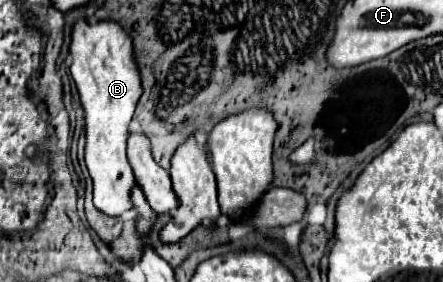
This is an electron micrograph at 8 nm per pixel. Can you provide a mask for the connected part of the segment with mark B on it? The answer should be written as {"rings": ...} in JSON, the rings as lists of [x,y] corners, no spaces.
{"rings":[[[78,21],[72,31],[70,53],[70,73],[86,113],[84,161],[94,183],[94,205],[106,215],[122,215],[132,209],[128,193],[130,185],[134,185],[134,173],[126,159],[126,141],[136,101],[142,95],[138,67],[132,57],[132,41],[114,21]]]}

